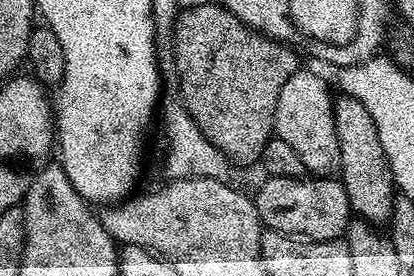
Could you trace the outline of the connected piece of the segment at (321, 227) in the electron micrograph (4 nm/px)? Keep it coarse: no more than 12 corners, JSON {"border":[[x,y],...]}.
{"border":[[267,176],[270,231],[337,240],[353,213],[338,179]]}

